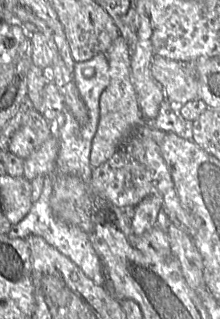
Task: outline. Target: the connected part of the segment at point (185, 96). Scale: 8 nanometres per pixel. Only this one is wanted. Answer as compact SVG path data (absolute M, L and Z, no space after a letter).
M155 56L151 75L162 88L166 101L176 107L200 99L199 83L186 73L178 61Z

